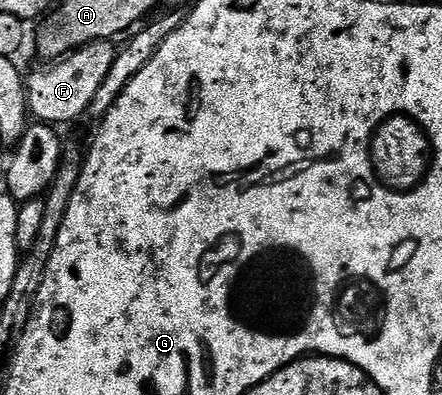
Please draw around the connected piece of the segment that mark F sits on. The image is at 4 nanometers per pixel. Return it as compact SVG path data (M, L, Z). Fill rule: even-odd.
M110 40L90 42L47 65L50 66L47 70L29 75L26 78L26 103L30 105L31 115L42 124L74 122L78 117L82 118L113 66L116 55L114 45Z

